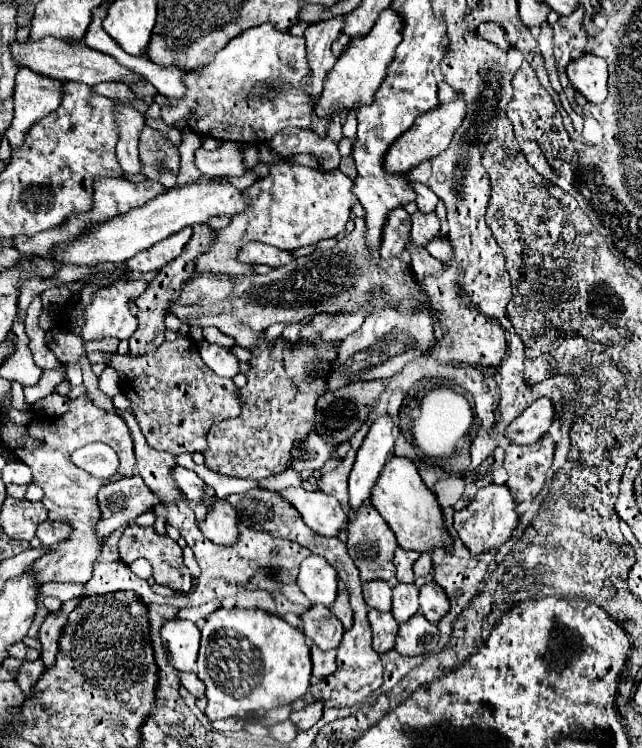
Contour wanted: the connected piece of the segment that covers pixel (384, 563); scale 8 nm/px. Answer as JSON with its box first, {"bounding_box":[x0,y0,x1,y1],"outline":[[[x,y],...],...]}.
{"bounding_box":[347,504,397,586],"outline":[[[365,504],[363,508],[359,508],[359,512],[355,512],[355,516],[349,518],[347,530],[349,530],[347,550],[359,570],[361,582],[387,580],[391,586],[395,586],[397,580],[395,580],[393,552],[397,548],[397,540],[395,540],[395,534],[391,532],[391,528],[387,526],[387,522],[381,518],[381,514],[371,504]]]}

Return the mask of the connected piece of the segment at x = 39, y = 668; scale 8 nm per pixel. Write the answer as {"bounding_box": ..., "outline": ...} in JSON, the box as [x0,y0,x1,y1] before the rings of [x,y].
{"bounding_box":[17,658,45,694],"outline":[[[37,658],[37,660],[33,660],[33,662],[23,660],[23,664],[21,664],[19,672],[17,672],[17,684],[21,686],[21,690],[23,690],[25,694],[31,694],[31,688],[33,688],[33,684],[39,680],[39,676],[41,676],[43,670],[45,670],[45,668],[43,668],[41,658]]]}

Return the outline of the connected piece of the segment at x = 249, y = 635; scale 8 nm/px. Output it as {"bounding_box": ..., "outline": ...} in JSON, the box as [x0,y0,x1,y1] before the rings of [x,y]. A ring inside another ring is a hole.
{"bounding_box":[197,608,311,722],"outline":[[[217,608],[213,614],[207,616],[203,628],[201,628],[201,648],[199,648],[199,658],[197,658],[197,676],[199,680],[205,684],[205,696],[207,696],[207,708],[205,708],[205,716],[209,722],[219,720],[219,718],[251,718],[257,714],[257,720],[271,708],[277,706],[285,706],[291,704],[293,700],[299,700],[305,696],[305,692],[309,690],[309,680],[311,680],[311,658],[309,658],[309,646],[307,646],[307,638],[299,628],[293,628],[291,624],[287,624],[283,618],[263,612],[263,610],[243,610],[243,608]]]}

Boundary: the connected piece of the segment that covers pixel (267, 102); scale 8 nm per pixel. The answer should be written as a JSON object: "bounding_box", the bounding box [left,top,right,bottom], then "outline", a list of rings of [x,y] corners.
{"bounding_box":[161,24,311,144],"outline":[[[261,24],[233,38],[213,56],[211,62],[203,64],[203,68],[187,70],[183,78],[187,90],[183,98],[167,98],[169,104],[161,106],[161,120],[169,128],[187,126],[195,134],[241,144],[261,144],[289,126],[307,130],[311,126],[311,96],[303,86],[307,72],[305,40],[291,36],[289,32],[281,32],[271,24]]]}

